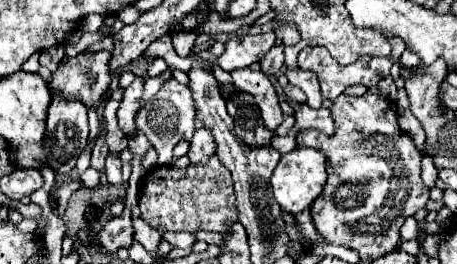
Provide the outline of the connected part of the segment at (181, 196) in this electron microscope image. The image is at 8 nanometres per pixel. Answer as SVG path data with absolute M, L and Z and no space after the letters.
M214 154L205 166L189 166L185 170L173 170L171 166L157 166L149 174L141 178L141 194L139 194L141 218L159 232L197 232L197 230L213 230L225 234L229 224L237 220L235 208L235 192L231 182L231 172L223 167Z

